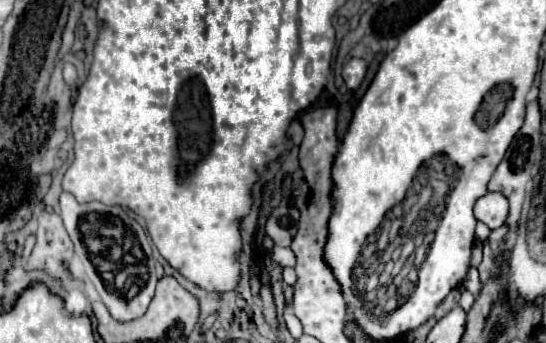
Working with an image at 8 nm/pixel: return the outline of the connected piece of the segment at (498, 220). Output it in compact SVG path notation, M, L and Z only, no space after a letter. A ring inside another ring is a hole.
M487 193L475 203L475 219L485 223L489 229L497 229L505 223L509 213L509 203L499 193Z

